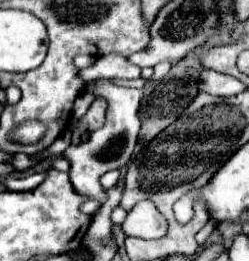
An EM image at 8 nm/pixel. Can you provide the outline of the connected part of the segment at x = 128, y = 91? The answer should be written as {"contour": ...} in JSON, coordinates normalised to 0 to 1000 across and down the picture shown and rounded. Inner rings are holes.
{"contour":[[[394,307],[386,360],[418,368],[434,391],[434,429],[426,429],[426,475],[369,506],[345,536],[289,552],[257,575],[257,605],[281,621],[281,697],[297,705],[305,736],[329,751],[353,751],[369,766],[426,774],[426,736],[402,713],[402,674],[434,651],[458,644],[498,644],[514,613],[538,590],[546,536],[554,536],[554,498],[562,498],[562,391],[578,368],[578,337],[490,337],[458,330],[434,307]]]}

